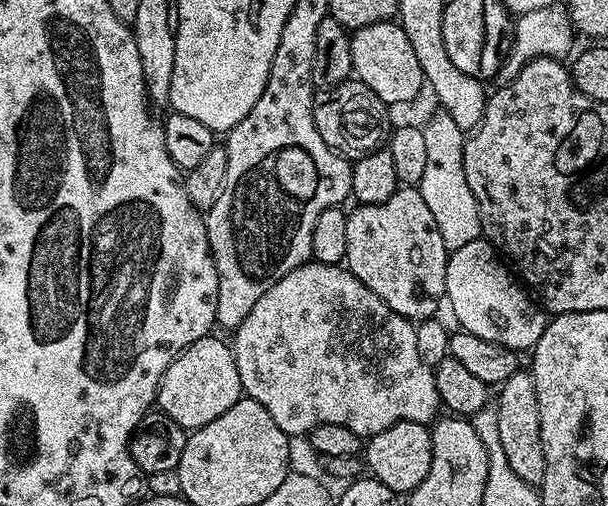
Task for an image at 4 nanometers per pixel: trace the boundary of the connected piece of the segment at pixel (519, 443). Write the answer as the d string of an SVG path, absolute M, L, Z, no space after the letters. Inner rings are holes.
M521 369L513 373L498 388L499 400L494 400L497 409L497 426L505 457L513 473L531 487L539 489L545 483L545 449L541 441L541 409L537 405L537 385L530 370Z

